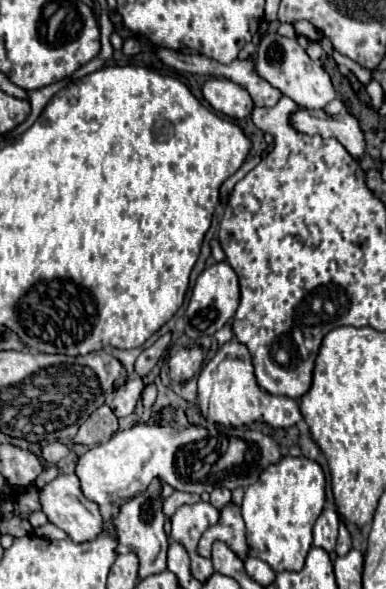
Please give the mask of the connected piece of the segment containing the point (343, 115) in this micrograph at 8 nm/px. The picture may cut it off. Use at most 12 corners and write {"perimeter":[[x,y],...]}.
{"perimeter":[[298,108],[298,132],[336,138],[354,158],[364,154],[358,120],[348,112]]}

